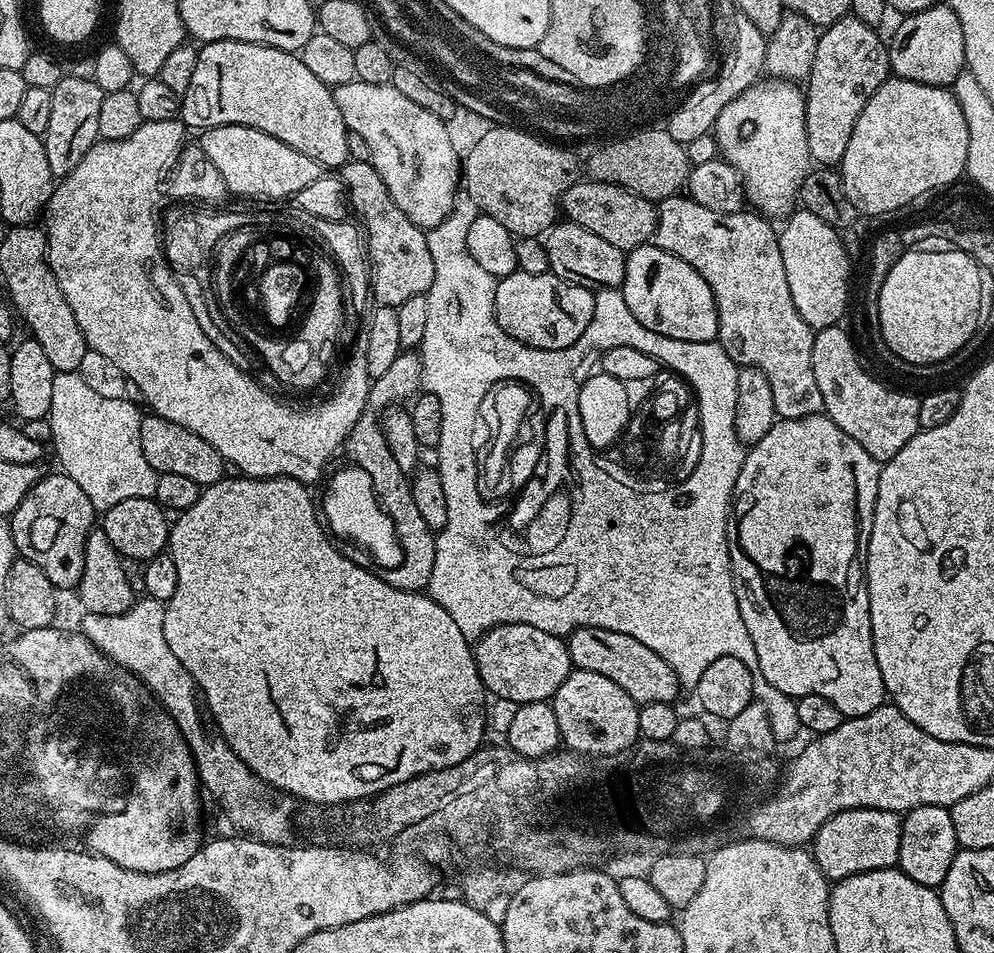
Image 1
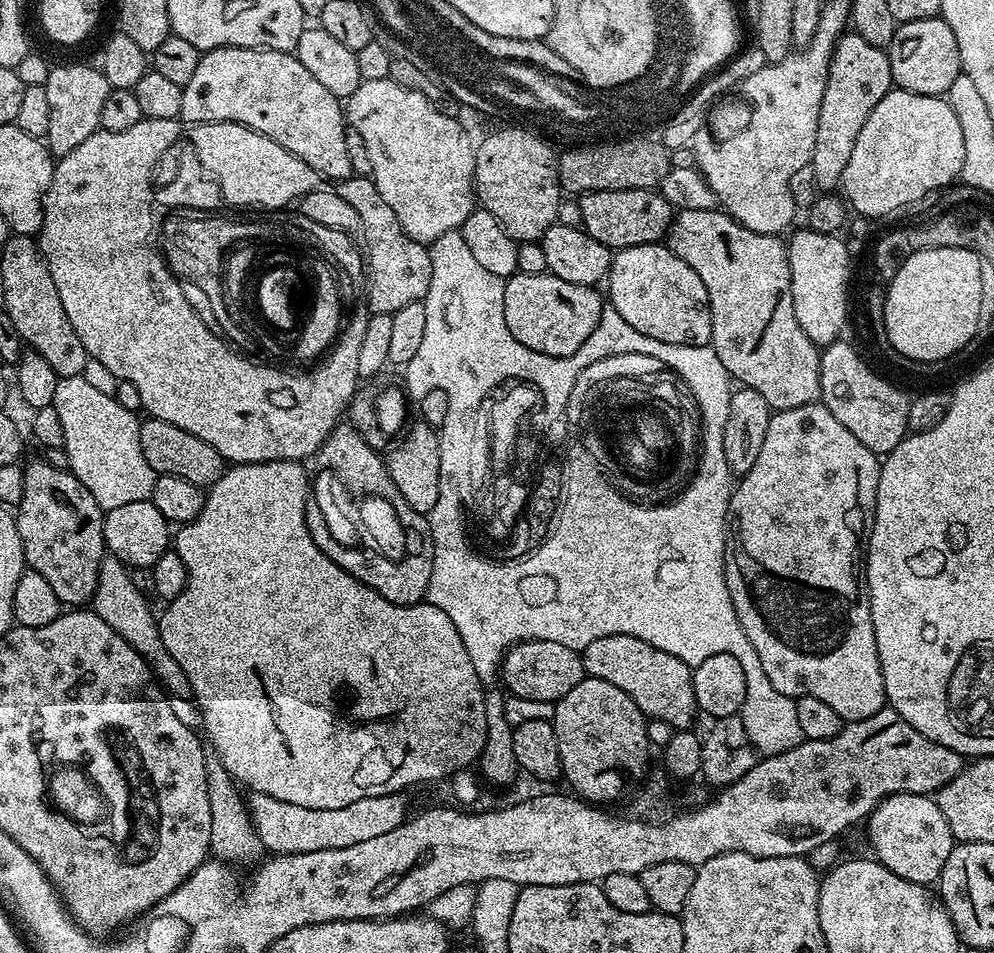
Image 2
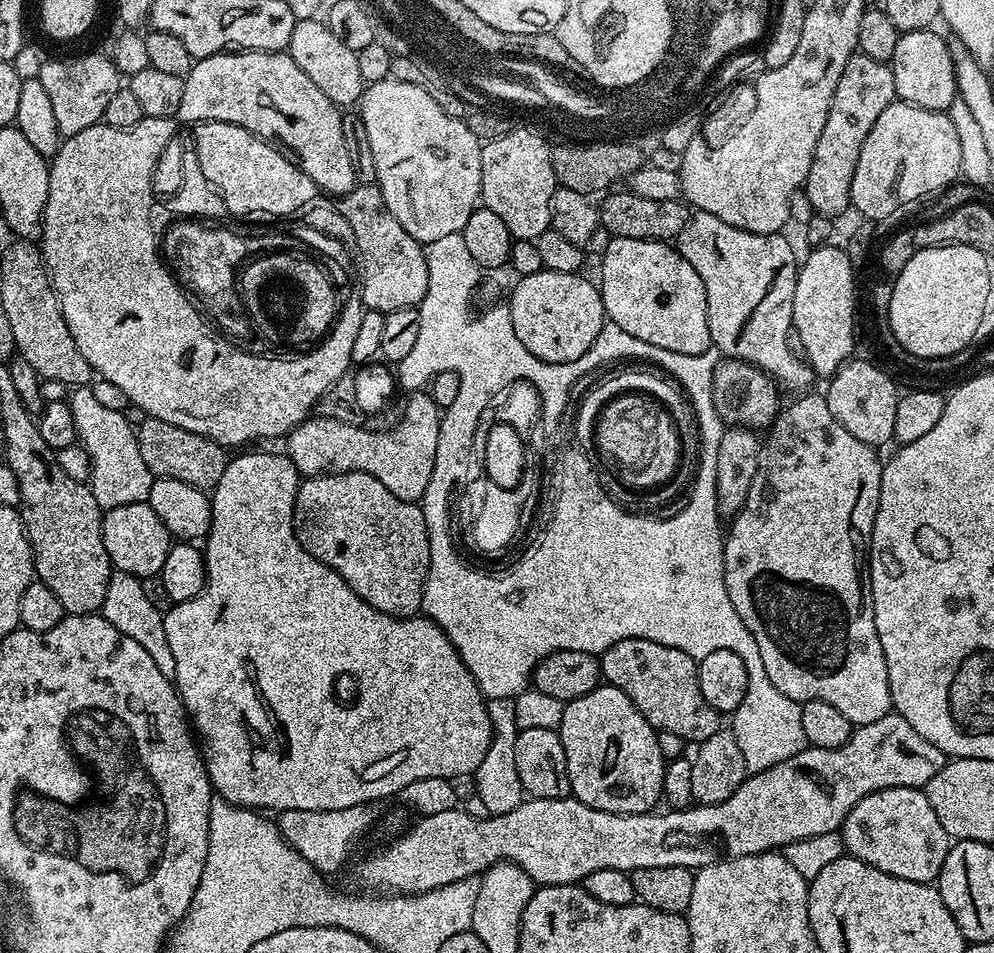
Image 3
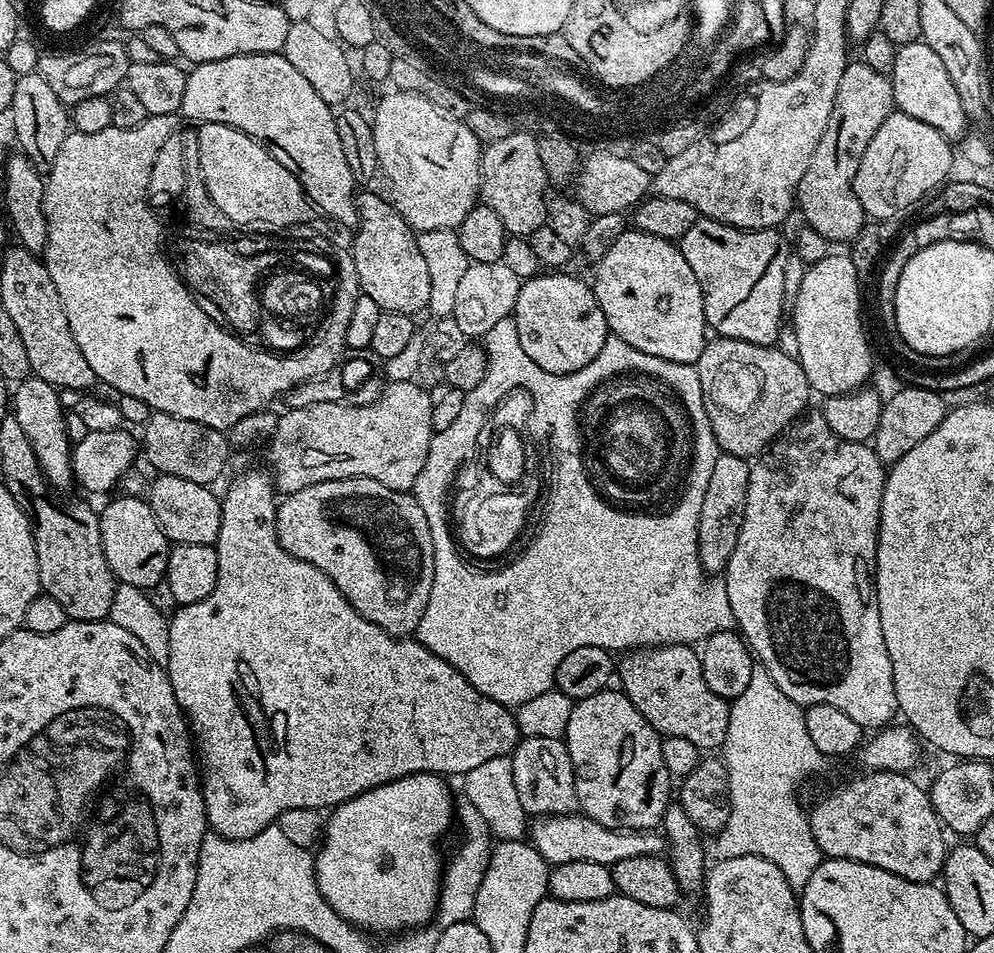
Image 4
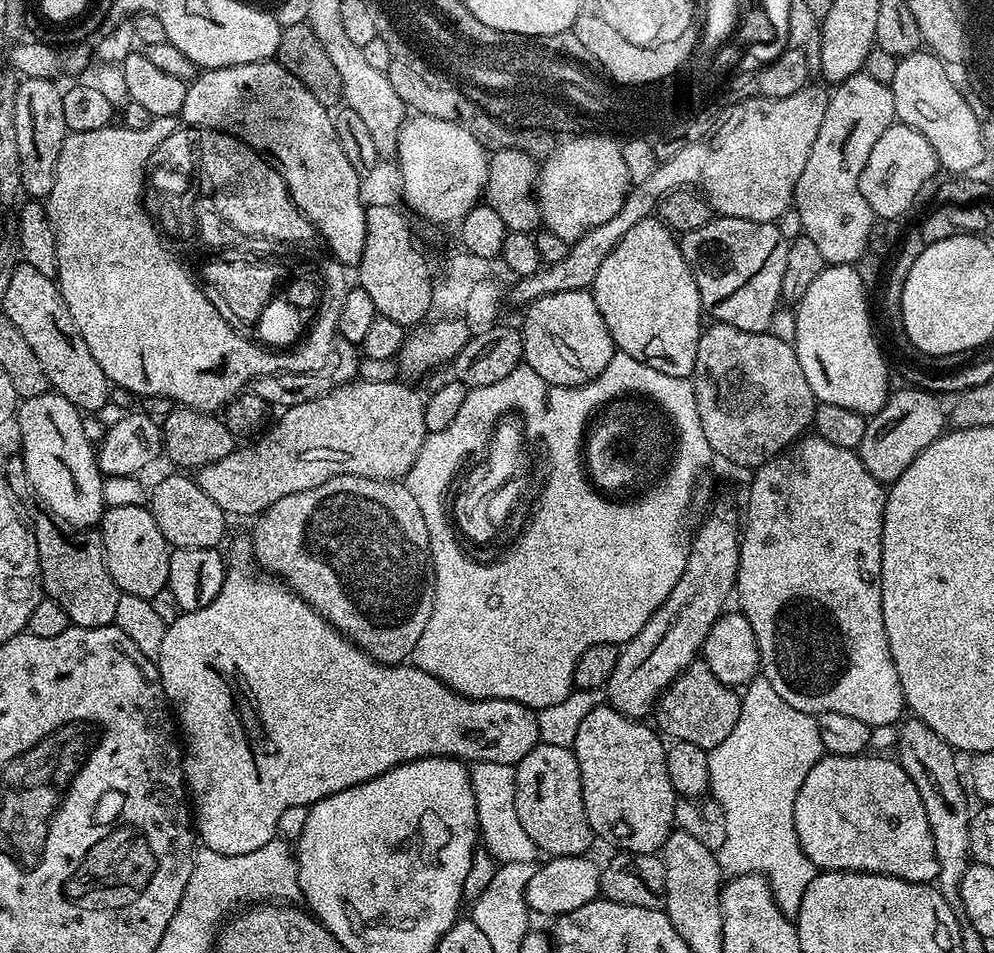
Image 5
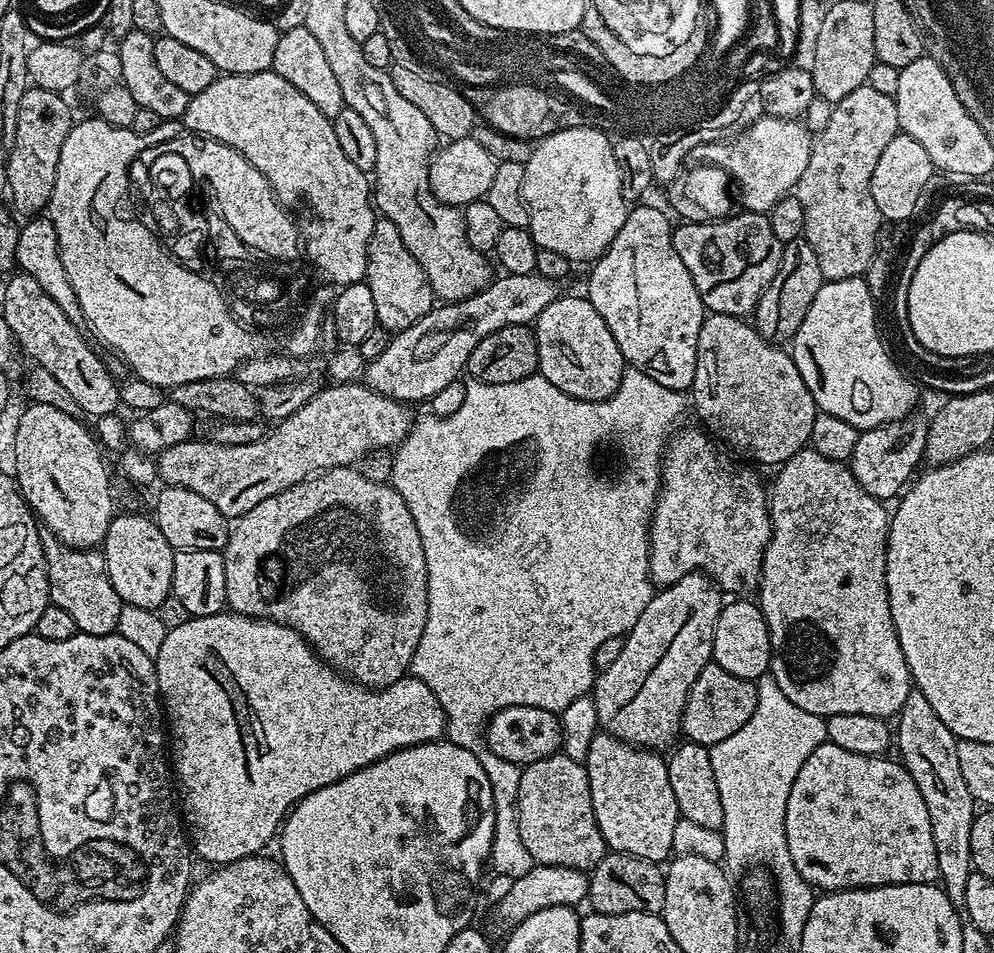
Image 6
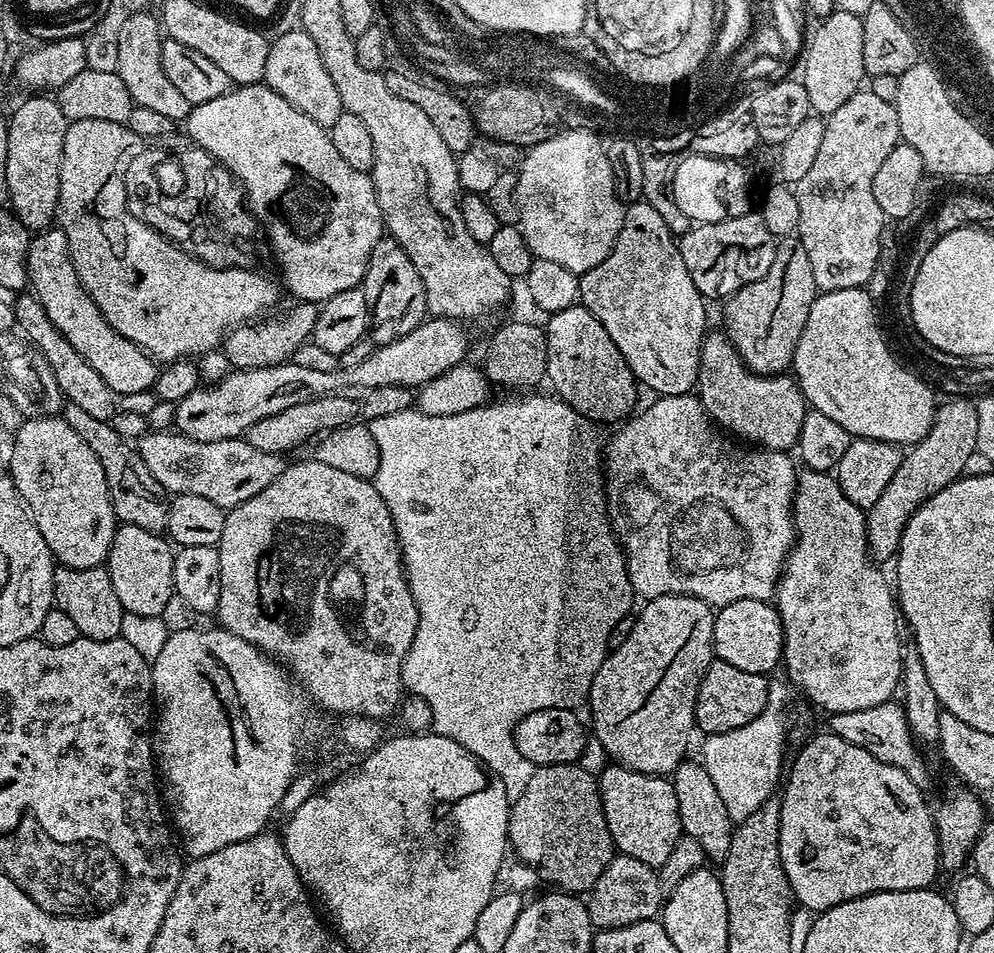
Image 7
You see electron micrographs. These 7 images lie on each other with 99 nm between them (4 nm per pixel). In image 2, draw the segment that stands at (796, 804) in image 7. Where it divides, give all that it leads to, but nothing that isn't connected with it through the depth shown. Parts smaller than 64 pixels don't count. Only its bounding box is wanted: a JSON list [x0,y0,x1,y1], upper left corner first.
[866,794,954,886]

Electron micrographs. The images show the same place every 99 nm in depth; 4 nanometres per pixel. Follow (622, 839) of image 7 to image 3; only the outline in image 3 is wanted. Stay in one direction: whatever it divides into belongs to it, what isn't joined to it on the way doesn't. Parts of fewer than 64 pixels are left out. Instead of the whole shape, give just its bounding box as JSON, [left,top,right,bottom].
[558,683,665,814]

